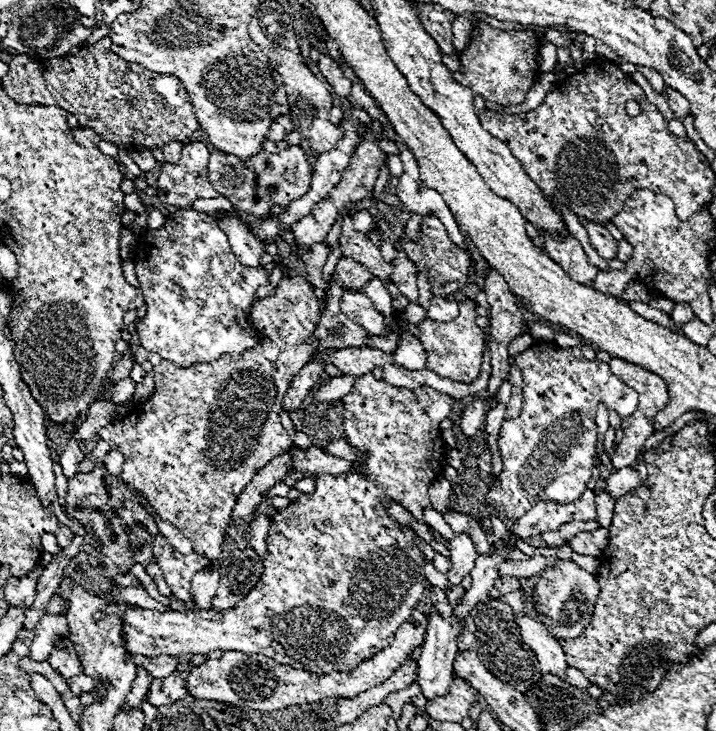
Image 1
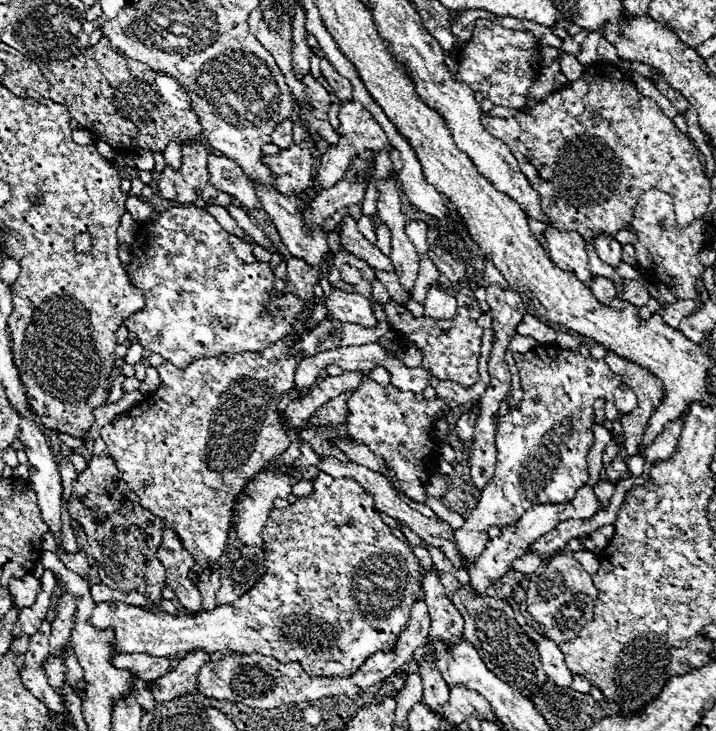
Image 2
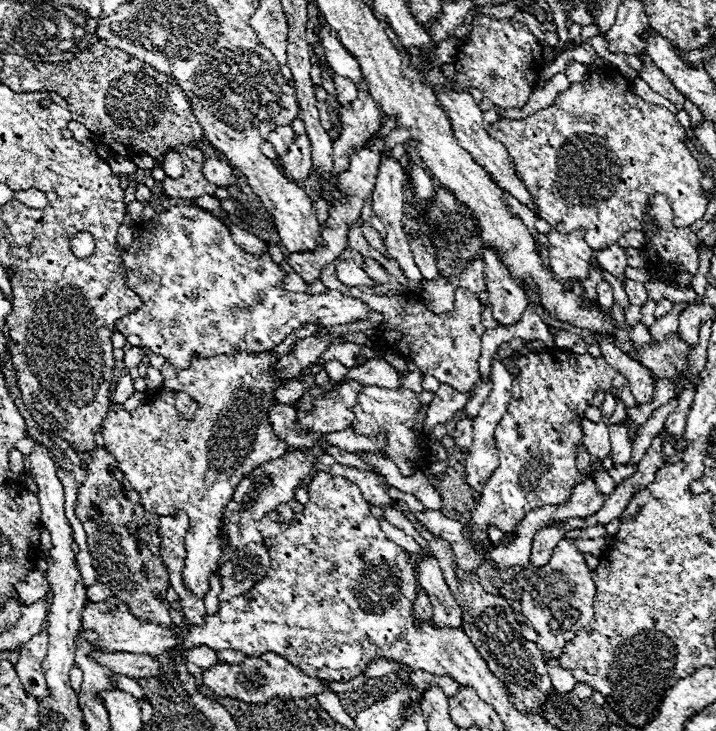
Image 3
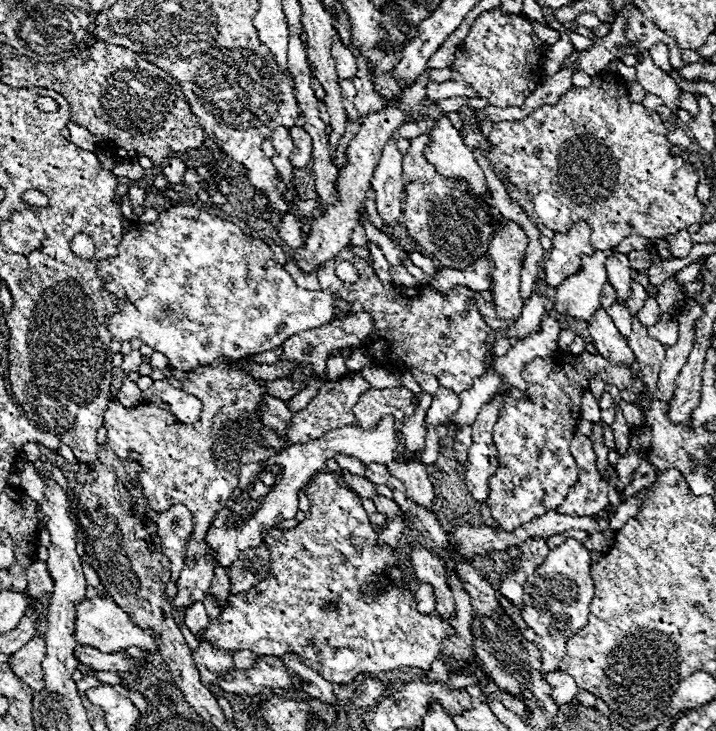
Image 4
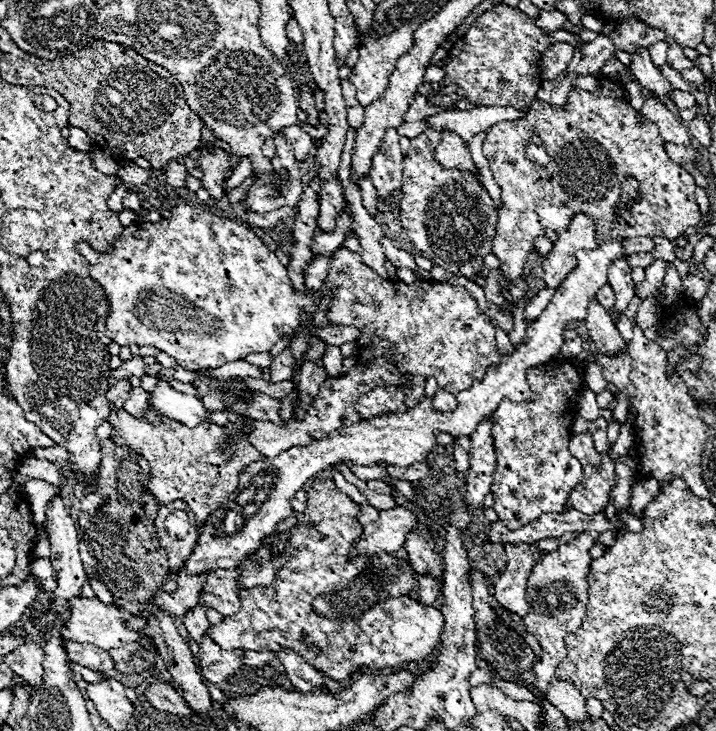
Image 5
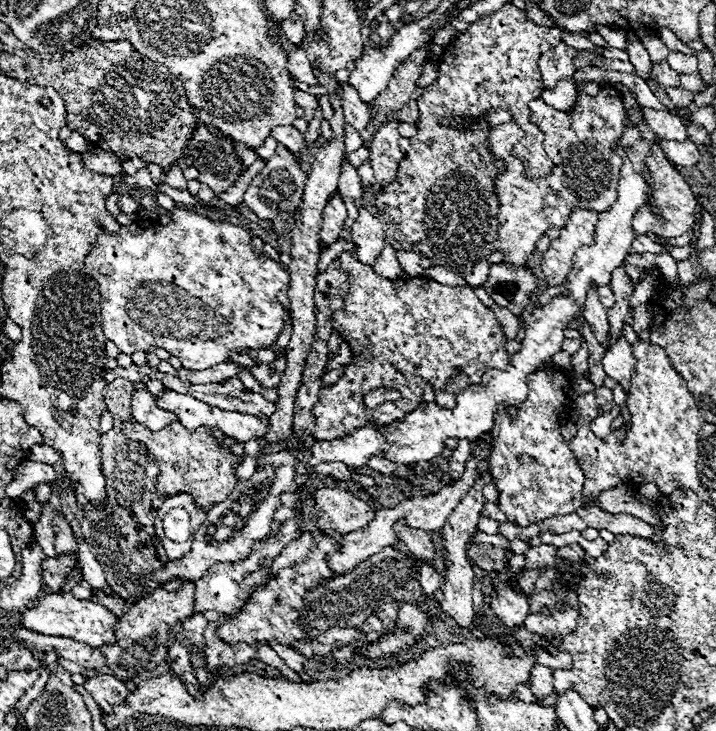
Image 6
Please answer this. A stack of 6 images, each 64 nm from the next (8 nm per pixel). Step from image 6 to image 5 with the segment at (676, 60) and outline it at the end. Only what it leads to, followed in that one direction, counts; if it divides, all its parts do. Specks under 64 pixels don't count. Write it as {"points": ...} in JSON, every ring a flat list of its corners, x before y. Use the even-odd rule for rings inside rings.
{"points":[[670,44,670,52,668,52,668,66,672,66,674,70,688,70,690,66,694,66,692,60,688,60,682,54,682,48,678,44]]}

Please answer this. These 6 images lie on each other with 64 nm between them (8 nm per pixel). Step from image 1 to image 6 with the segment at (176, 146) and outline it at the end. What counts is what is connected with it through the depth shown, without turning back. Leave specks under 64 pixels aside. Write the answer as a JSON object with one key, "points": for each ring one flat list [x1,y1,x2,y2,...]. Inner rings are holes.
{"points":[[172,166,168,172,165,173,164,182,176,190,186,190,186,178,182,174,180,166]]}

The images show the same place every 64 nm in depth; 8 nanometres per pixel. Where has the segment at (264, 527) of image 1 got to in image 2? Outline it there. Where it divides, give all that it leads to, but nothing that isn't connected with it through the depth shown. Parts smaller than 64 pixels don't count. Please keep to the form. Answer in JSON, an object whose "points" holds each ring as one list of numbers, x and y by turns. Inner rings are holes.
{"points":[[288,468,288,474,272,474,262,470,256,474,250,484,234,504,234,528,238,538,246,546,262,548,262,530,266,526,268,514,272,510,274,498,288,498,290,494,290,474,294,468]]}

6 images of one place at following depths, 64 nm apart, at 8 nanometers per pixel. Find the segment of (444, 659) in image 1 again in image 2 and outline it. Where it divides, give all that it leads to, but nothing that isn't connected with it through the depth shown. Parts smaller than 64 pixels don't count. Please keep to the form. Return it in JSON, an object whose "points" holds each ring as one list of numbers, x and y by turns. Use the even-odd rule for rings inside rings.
{"points":[[436,570,432,574,428,574,428,572,424,574,422,588,424,588,424,600,430,610,430,622,432,622,428,640,444,642,444,644,456,642,462,636,464,620,462,620,458,608,446,596,446,590,438,580],[432,654,424,656,424,660,420,662,418,672,420,672,420,678,422,678,422,686,424,686,422,702,430,710,436,710,440,704,446,704,448,694,450,694,450,686,446,684,446,680,442,678,442,674,438,672]]}

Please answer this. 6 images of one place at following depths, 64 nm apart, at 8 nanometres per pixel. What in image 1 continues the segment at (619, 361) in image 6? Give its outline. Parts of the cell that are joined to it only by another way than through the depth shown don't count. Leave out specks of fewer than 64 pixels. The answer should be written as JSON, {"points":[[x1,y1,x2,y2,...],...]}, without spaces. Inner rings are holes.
{"points":[[536,340,526,352,516,354,514,360,522,372,524,406,518,418,504,420,502,424,498,446,504,470,500,474,500,480,496,480,494,488,486,494,486,504,490,512,496,512,496,516,506,516,510,520,518,520,540,500,574,502,586,490,586,482,590,480,594,470,596,406,604,404,620,418,630,416,638,406,636,390,632,390,618,376,614,376,606,362,586,360,580,348,562,348,550,340],[456,534,454,540,448,542,448,560,450,560,450,570,446,572,448,576,448,584,450,586,458,586,462,582,462,578,466,574,470,574,470,570,474,568,474,560,478,556,472,540,466,534]]}

